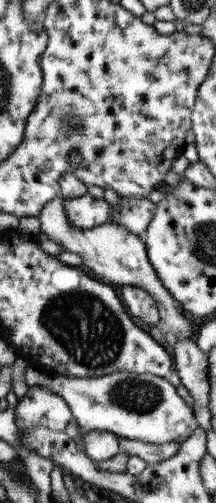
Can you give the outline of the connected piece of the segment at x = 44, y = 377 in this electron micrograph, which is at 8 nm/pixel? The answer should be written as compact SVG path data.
M30 364L25 372L25 383L28 388L47 388L60 395L82 431L103 430L147 443L176 441L181 444L200 427L193 409L166 377L130 371L116 371L97 378L67 377Z

